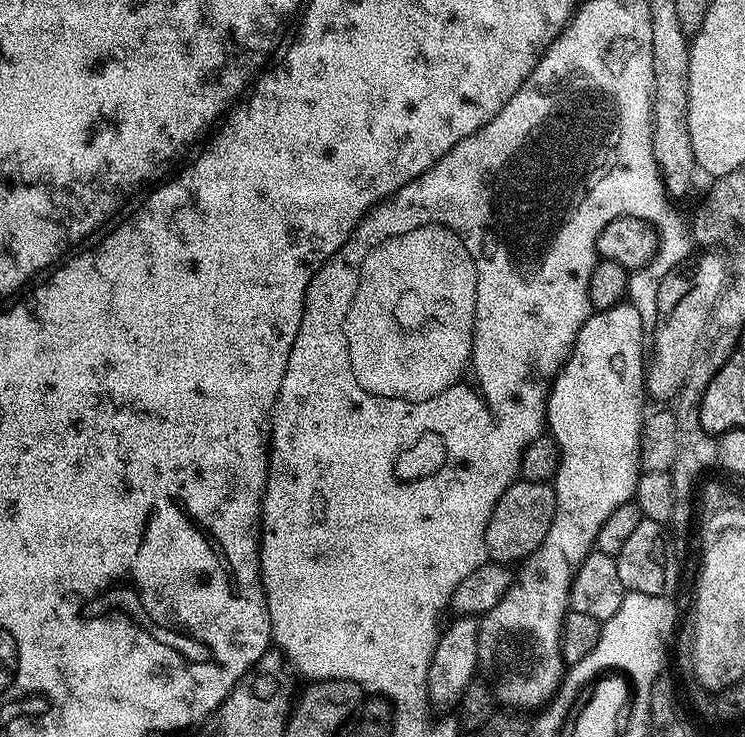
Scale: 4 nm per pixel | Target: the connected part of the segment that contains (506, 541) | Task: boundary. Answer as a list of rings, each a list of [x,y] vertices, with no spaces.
[[[517,479],[498,498],[486,526],[486,546],[488,555],[495,563],[505,566],[515,565],[515,560],[527,561],[532,553],[538,551],[556,513],[556,490],[551,483],[526,482]]]

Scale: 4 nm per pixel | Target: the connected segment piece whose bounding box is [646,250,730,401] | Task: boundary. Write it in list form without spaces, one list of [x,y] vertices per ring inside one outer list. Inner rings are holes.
[[[716,250],[705,251],[705,256],[666,274],[662,286],[658,286],[658,318],[653,327],[656,329],[650,332],[650,363],[646,368],[646,390],[651,397],[671,401],[680,395],[686,374],[690,374],[696,347],[704,337],[704,327],[708,325],[712,307],[718,303],[729,283],[729,261],[723,260],[718,253]]]

